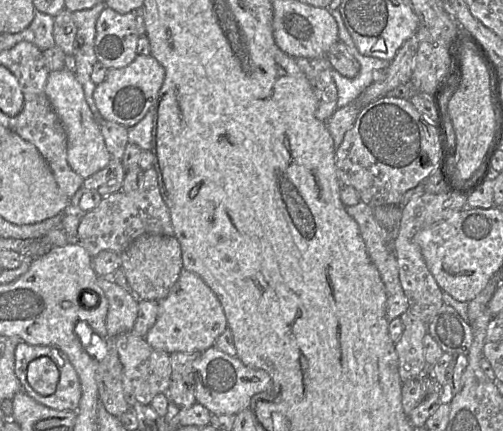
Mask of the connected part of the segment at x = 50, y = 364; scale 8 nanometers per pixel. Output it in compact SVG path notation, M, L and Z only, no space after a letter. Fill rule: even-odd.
M40 357L30 362L27 380L38 394L52 395L58 386L60 371L56 363L48 357Z

